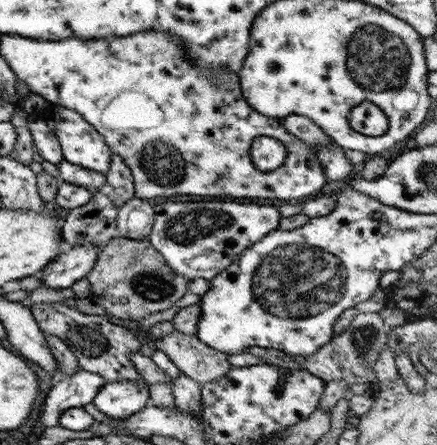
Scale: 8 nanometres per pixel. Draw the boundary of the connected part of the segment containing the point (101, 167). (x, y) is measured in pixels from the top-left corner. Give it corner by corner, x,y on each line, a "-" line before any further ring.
49,107
44,114
44,121
51,133
56,137
61,155
66,162
76,166
93,170
103,175
109,167
111,150
106,146
102,136
92,128
76,111
64,107

